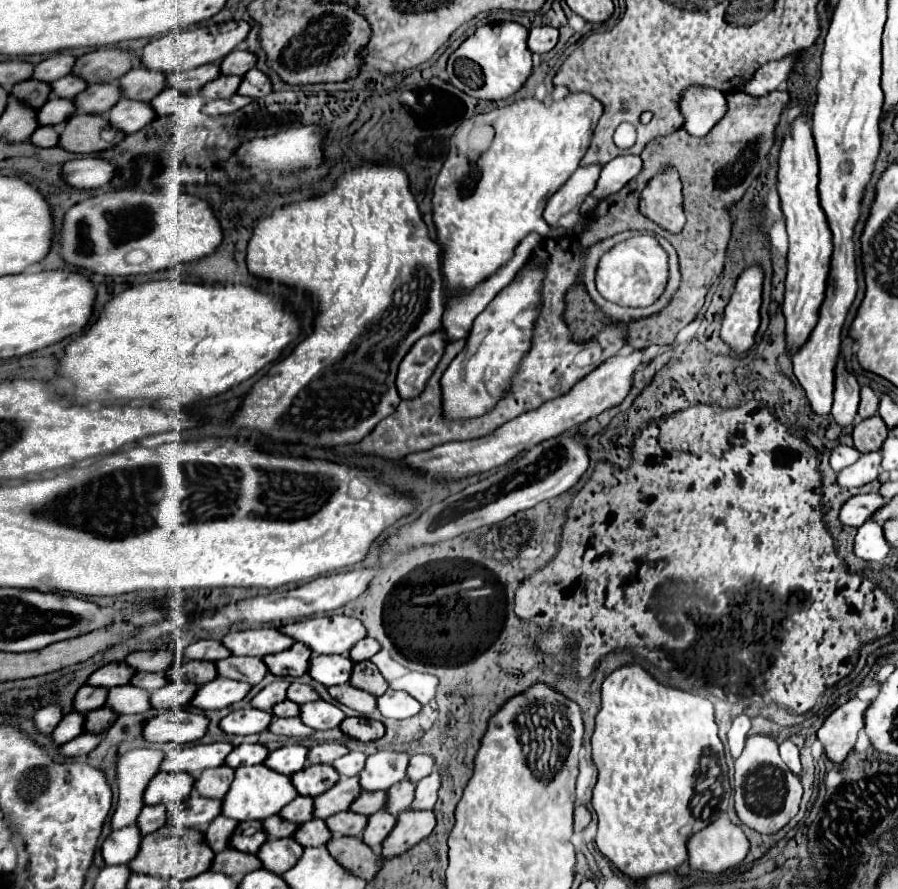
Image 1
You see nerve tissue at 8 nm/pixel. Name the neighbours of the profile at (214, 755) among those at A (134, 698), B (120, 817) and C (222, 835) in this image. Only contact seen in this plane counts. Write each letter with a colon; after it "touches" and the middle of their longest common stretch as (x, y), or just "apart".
A: apart
B: touches (163, 760)
C: apart

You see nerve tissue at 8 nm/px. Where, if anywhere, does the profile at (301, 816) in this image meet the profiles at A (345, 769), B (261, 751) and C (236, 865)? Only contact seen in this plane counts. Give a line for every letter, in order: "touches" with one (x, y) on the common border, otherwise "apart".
A: apart
B: apart
C: apart

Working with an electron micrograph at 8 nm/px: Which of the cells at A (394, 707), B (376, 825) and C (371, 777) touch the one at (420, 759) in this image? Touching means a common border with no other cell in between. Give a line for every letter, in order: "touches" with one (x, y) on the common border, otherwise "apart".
A: apart
B: apart
C: touches (407, 766)

